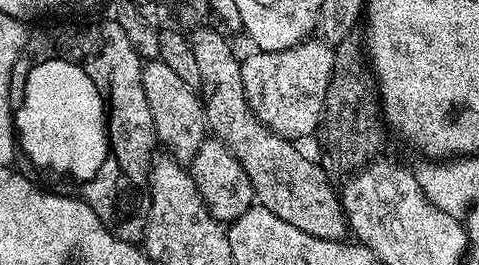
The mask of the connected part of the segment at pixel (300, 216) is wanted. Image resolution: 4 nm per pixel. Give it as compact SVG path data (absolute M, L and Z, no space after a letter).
M200 28L191 33L194 58L200 74L199 95L204 106L204 118L211 135L224 143L238 158L242 170L250 178L256 195L255 203L278 214L282 222L314 234L314 238L344 240L346 217L338 188L328 181L324 168L299 152L297 145L284 136L274 134L254 115L242 90L242 70L238 56L232 53L227 40L212 28Z

